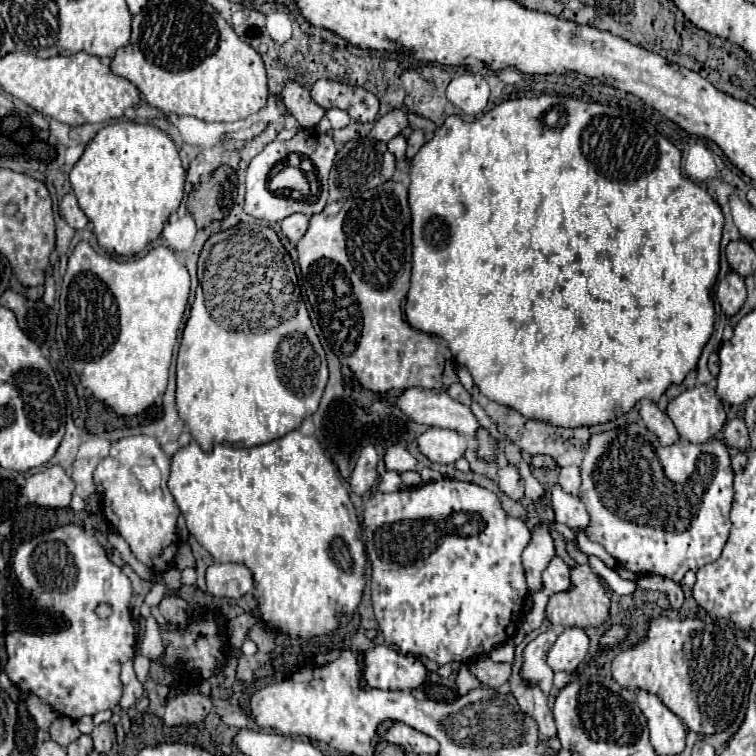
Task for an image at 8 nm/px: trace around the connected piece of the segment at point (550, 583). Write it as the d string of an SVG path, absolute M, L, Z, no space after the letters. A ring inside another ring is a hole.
M552 558L552 562L548 564L548 568L544 570L544 588L548 588L550 592L566 592L570 588L570 568L560 560L560 558Z

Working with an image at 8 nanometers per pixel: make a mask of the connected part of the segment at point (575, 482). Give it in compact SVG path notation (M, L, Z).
M566 466L566 468L560 468L560 478L558 478L558 484L564 492L572 494L572 496L578 496L578 490L580 490L580 468L578 466Z

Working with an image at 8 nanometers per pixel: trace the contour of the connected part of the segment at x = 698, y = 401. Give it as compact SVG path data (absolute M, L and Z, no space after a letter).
M700 384L670 400L668 412L680 438L702 444L712 440L726 424L726 412L714 388Z

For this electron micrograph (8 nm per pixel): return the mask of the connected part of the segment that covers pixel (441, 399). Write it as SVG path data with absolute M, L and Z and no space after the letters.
M412 386L400 392L396 404L412 422L418 424L448 428L464 436L474 436L480 426L470 408L450 400L450 396L442 390Z

